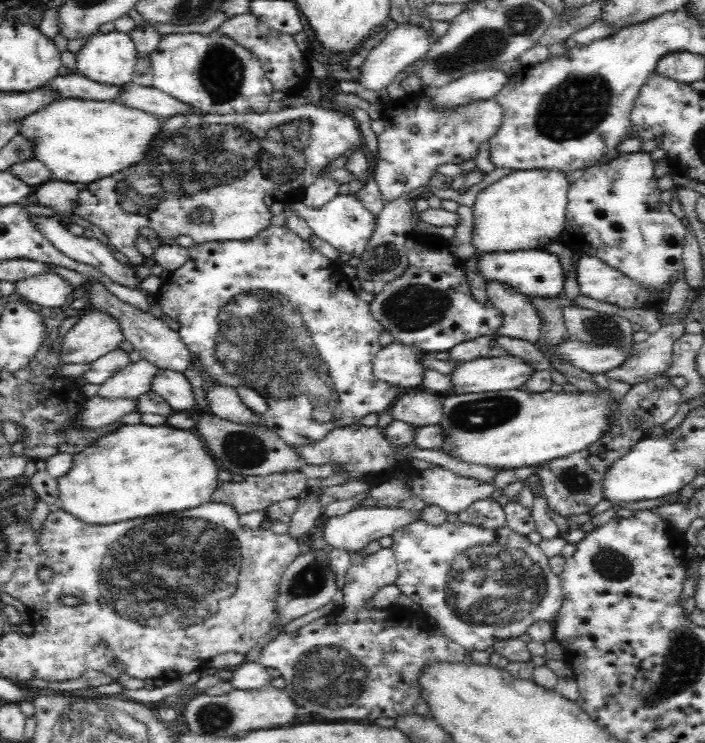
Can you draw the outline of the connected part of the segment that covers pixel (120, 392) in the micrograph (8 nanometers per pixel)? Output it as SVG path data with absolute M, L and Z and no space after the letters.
M144 358L134 363L131 362L114 376L107 378L99 386L97 395L102 398L136 400L151 390L151 382L158 369L160 368Z

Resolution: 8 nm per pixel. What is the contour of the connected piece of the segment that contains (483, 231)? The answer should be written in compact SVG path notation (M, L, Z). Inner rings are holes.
M554 169L514 170L477 194L471 207L473 218L472 244L480 252L512 252L516 250L545 249L561 240L565 228L567 192L570 184L566 173Z

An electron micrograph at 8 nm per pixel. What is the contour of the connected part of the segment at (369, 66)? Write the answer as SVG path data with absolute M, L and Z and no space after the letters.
M410 22L398 24L398 27L392 32L388 32L386 38L378 46L368 52L364 64L359 68L360 78L357 81L359 88L382 90L382 88L388 87L398 73L418 61L420 56L424 56L424 53L429 52L431 46L429 38L430 34L421 26Z

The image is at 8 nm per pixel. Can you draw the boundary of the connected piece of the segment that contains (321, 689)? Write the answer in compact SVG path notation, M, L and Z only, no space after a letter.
M391 547L380 548L380 551L376 552L375 555L368 555L367 557L351 554L350 561L351 564L347 568L347 575L345 576L346 584L342 590L342 604L336 607L330 614L318 620L314 620L294 632L280 633L262 649L258 661L266 668L276 668L276 670L280 672L281 680L284 680L284 688L286 688L288 696L292 696L292 700L296 700L296 704L300 704L300 708L308 710L310 714L314 714L316 718L322 718L322 720L328 720L328 718L332 718L332 720L334 720L334 718L340 718L340 720L364 720L364 722L360 722L360 724L370 724L370 722L374 722L376 718L398 718L398 716L406 716L406 714L408 714L408 716L419 714L420 716L430 717L428 703L420 698L420 691L416 688L416 674L420 672L420 668L424 668L426 664L432 664L433 661L470 660L471 652L467 648L452 642L452 640L445 637L441 632L438 632L438 630L430 630L430 628L428 628L428 632L410 632L410 626L414 626L414 624L408 624L406 618L402 618L402 616L392 616L379 608L372 608L366 605L368 604L368 600L383 586L394 584L397 579L399 570Z

